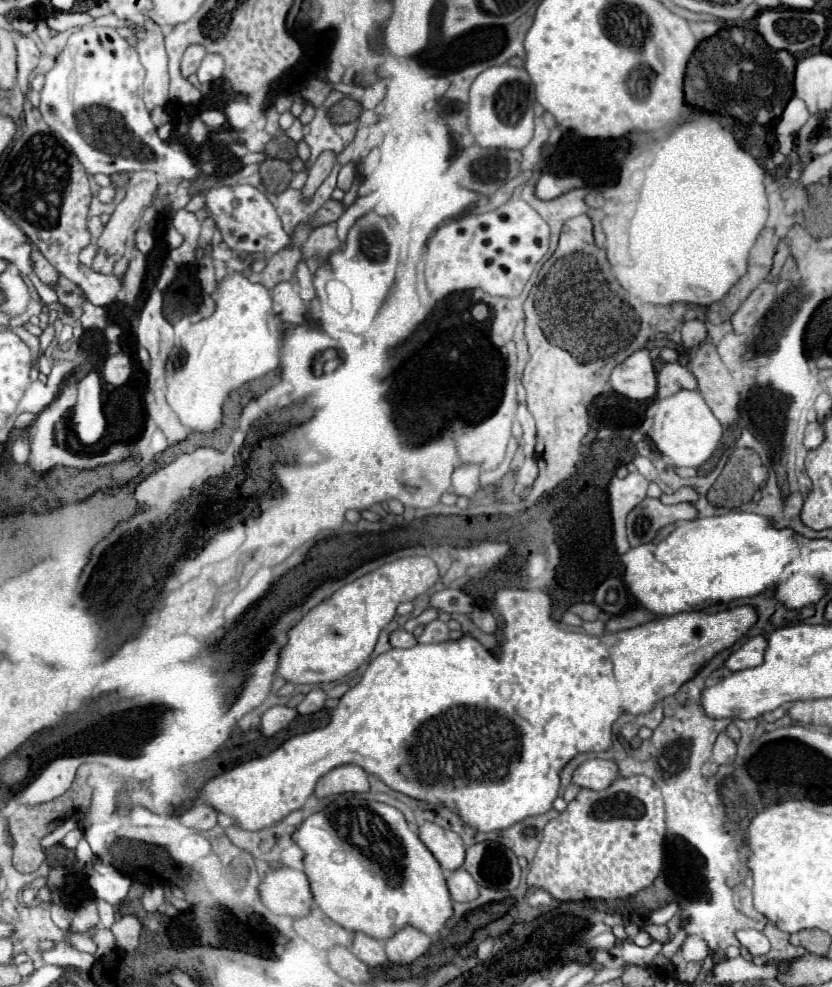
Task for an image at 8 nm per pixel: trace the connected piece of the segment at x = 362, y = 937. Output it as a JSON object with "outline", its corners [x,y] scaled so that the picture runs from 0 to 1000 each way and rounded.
{"outline":[[[428,944],[425,946],[425,954],[421,958],[423,967],[430,969],[435,975],[440,975],[442,979],[457,979],[464,975],[464,965],[462,965],[462,954],[438,946],[438,944]]]}

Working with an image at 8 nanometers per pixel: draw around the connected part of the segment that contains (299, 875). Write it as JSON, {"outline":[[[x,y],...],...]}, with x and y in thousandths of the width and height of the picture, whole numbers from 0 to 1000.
{"outline":[[[346,877],[327,879],[315,890],[310,904],[315,916],[329,926],[361,930],[377,918],[368,886]]]}

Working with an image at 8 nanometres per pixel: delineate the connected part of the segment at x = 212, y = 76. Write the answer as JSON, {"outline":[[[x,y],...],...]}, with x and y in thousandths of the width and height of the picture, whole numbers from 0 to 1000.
{"outline":[[[248,55],[248,59],[240,65],[238,79],[240,83],[257,83],[267,77],[269,71],[269,59],[264,55]]]}

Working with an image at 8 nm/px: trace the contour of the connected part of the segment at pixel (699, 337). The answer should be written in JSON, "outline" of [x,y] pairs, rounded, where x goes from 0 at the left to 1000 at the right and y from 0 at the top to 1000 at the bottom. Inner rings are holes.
{"outline":[[[827,324],[825,328],[820,328],[820,347],[825,355],[834,355],[839,347],[846,344],[849,344],[849,332],[841,324]]]}

